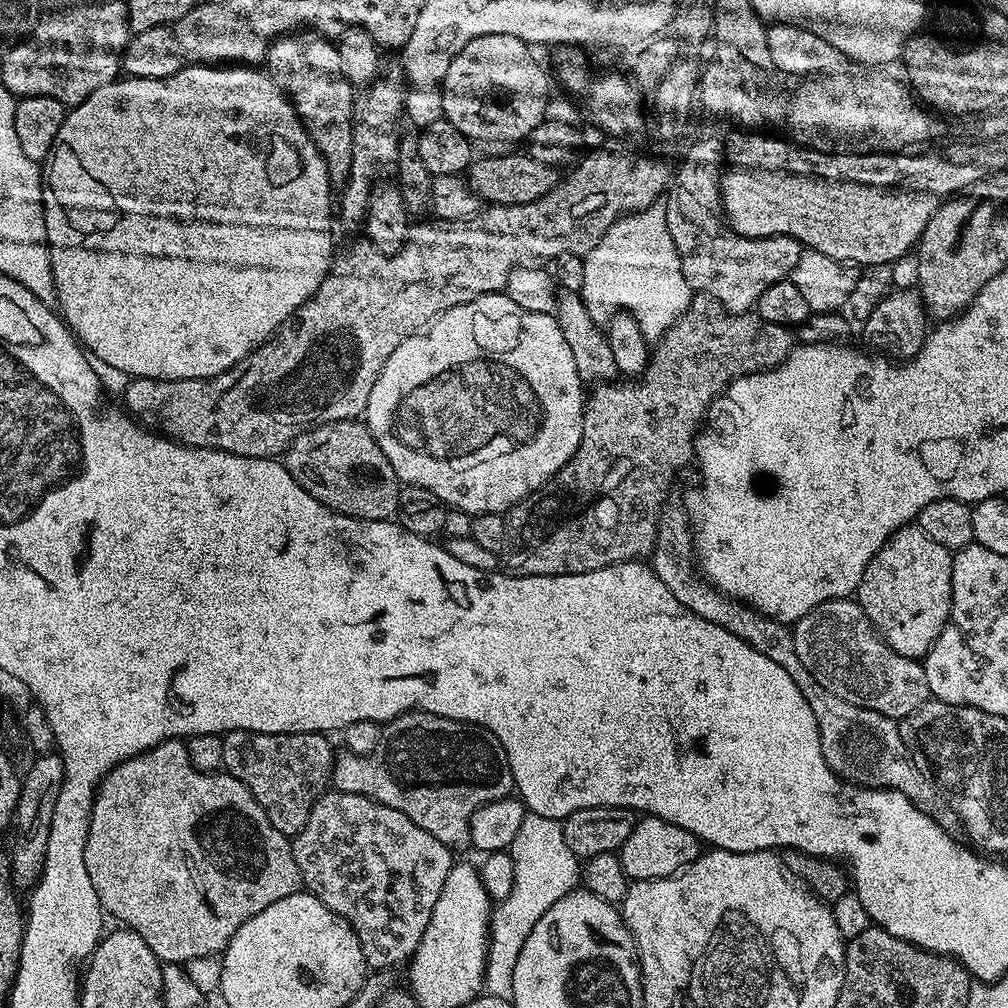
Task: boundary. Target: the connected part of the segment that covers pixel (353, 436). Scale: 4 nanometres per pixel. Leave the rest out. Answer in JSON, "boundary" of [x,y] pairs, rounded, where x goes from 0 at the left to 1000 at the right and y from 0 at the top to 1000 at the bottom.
{"boundary":[[[336,417],[300,430],[283,448],[282,461],[310,493],[339,512],[383,516],[393,509],[396,476],[360,418]]]}

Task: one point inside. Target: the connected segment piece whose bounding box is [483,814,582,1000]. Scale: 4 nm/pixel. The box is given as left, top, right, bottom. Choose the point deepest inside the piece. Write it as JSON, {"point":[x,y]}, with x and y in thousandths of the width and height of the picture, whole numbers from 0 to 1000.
{"point":[541,862]}

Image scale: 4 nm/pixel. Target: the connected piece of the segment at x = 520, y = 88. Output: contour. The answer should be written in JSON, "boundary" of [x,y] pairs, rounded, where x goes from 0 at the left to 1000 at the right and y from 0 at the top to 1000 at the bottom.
{"boundary":[[[482,34],[462,42],[437,84],[439,118],[454,125],[469,144],[481,143],[484,149],[519,144],[545,114],[544,75],[528,52],[525,45],[506,34]]]}

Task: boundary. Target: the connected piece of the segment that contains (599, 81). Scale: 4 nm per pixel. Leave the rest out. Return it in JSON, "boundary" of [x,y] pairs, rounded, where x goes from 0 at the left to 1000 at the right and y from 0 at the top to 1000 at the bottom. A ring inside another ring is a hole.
{"boundary":[[[556,46],[552,52],[552,75],[560,87],[567,91],[583,92],[579,95],[579,111],[591,127],[596,127],[603,137],[624,137],[631,135],[639,127],[639,107],[635,104],[636,88],[622,74],[591,75],[583,83],[583,60],[571,46]]]}

